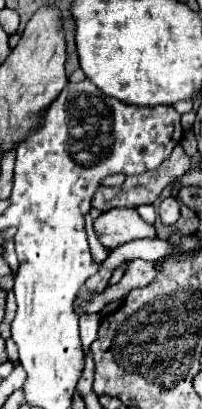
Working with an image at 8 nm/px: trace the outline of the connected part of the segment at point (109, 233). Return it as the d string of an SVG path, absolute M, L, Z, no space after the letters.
M112 209L94 221L96 235L106 249L116 249L122 243L156 237L156 227L146 223L136 209Z

